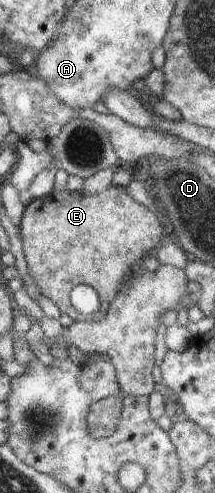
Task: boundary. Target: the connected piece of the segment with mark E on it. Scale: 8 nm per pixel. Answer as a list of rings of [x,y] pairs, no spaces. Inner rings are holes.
[[[112,185],[107,189],[104,189],[101,193],[98,193],[98,195],[71,192],[68,189],[64,191],[53,189],[48,195],[45,195],[40,199],[34,198],[25,207],[19,227],[20,235],[22,236],[21,244],[26,260],[27,271],[32,276],[32,279],[36,281],[36,285],[39,289],[38,293],[44,295],[44,297],[48,297],[48,299],[50,299],[50,301],[58,307],[62,314],[69,315],[75,322],[97,322],[104,319],[112,298],[119,292],[120,289],[122,289],[122,285],[125,283],[126,278],[129,276],[133,268],[140,265],[143,256],[146,256],[150,252],[155,252],[156,248],[162,243],[161,240],[165,233],[165,230],[161,227],[160,222],[158,222],[157,215],[154,212],[144,206],[144,204],[140,204],[131,198],[124,188]],[[82,284],[89,285],[92,289],[95,289],[98,292],[101,301],[100,307],[96,310],[96,313],[93,313],[92,315],[81,314],[79,311],[76,311],[74,306],[70,303],[70,292],[77,285]]]

